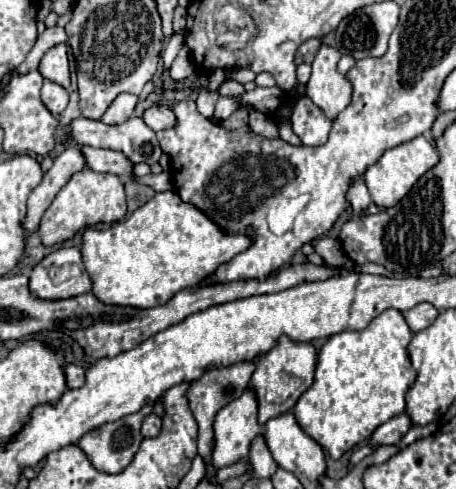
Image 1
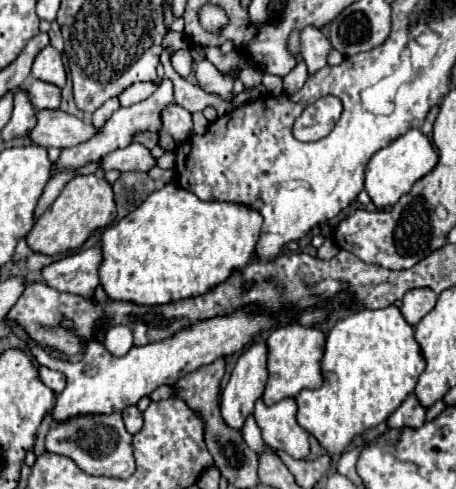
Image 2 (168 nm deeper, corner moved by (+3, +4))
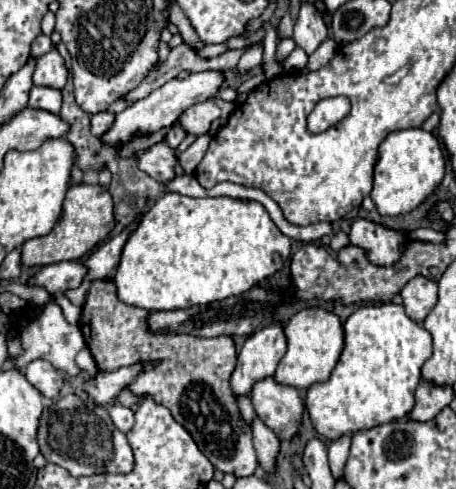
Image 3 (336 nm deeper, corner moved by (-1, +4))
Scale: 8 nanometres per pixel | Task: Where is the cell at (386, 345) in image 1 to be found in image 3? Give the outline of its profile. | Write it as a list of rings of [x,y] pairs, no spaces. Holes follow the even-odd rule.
[[[370,304],[358,308],[344,322],[344,350],[326,382],[316,382],[308,388],[306,408],[316,432],[326,440],[338,440],[342,434],[370,430],[374,426],[404,418],[414,408],[414,390],[420,384],[420,368],[432,356],[432,336],[418,322],[410,320],[402,304]]]

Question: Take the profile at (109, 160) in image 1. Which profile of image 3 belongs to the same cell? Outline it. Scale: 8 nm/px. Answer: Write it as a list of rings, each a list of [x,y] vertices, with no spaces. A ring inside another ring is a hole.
[[[158,142],[150,150],[146,150],[146,154],[142,154],[138,168],[144,170],[146,174],[150,174],[156,182],[166,184],[166,182],[174,180],[176,164],[178,164],[176,150],[168,148],[168,144],[164,144],[164,142]]]

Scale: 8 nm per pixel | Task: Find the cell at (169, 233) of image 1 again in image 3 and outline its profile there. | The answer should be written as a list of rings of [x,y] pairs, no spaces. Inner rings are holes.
[[[166,192],[140,218],[138,228],[130,234],[122,250],[120,266],[114,276],[114,282],[118,286],[118,300],[146,310],[180,310],[224,300],[228,296],[240,296],[282,270],[284,261],[290,256],[290,250],[290,238],[276,228],[260,202],[226,196],[190,198],[178,192]]]

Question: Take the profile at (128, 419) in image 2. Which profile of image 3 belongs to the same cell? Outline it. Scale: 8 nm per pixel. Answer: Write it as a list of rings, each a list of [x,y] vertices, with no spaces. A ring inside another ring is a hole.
[[[114,404],[110,410],[108,410],[110,418],[112,418],[112,424],[120,430],[120,432],[128,432],[134,424],[134,412],[130,408],[124,408],[120,404]]]

